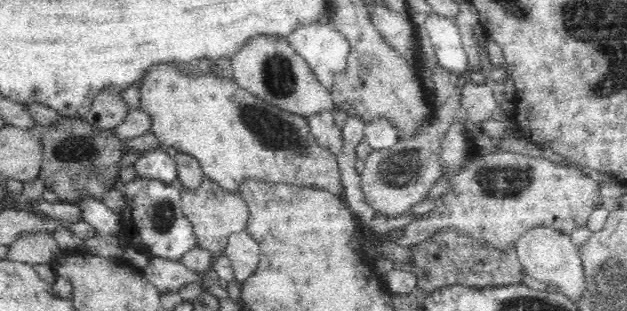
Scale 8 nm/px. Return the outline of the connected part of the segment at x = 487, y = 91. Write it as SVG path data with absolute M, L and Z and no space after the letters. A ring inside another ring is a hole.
M473 81L462 90L461 110L467 118L481 127L482 122L492 120L492 113L497 109L494 90L490 86Z

